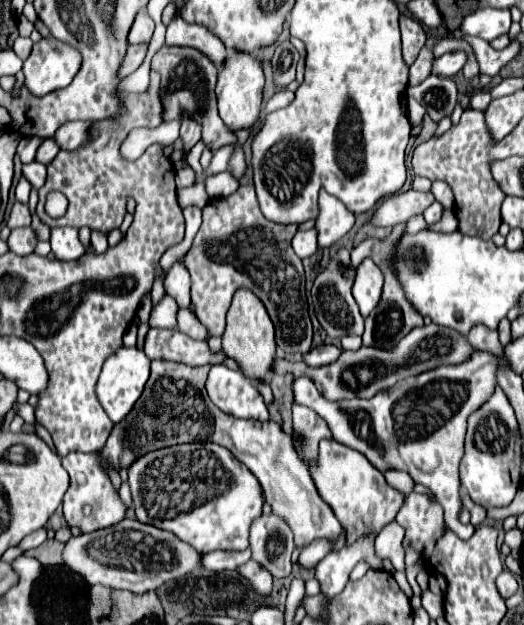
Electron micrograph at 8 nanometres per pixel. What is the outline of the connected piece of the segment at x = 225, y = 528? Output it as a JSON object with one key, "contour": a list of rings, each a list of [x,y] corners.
{"contour":[[[215,442],[177,444],[147,452],[129,466],[129,484],[137,520],[175,532],[201,554],[213,550],[245,550],[249,546],[249,528],[253,520],[263,514],[265,504],[257,478],[245,470],[245,464],[241,464],[227,448]]]}

